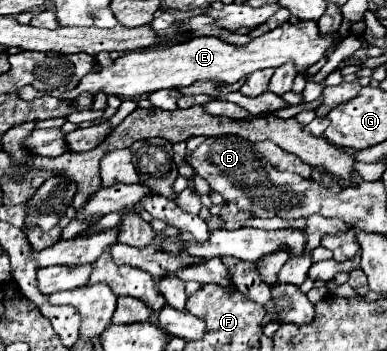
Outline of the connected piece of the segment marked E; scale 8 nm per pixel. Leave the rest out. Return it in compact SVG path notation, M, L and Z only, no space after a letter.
M299 21L299 23L283 23L271 31L267 31L261 37L251 39L245 45L233 45L217 37L193 37L185 43L171 45L171 47L151 47L145 51L133 51L125 53L109 67L101 67L99 71L87 73L79 85L71 91L39 91L31 85L21 87L17 91L19 99L37 99L43 95L59 95L59 99L75 99L81 93L107 93L107 95L117 95L125 99L137 99L141 95L147 95L157 89L177 89L177 87L187 87L195 81L223 81L223 83L237 83L241 77L265 69L265 67L279 67L287 61L295 61L297 71L307 69L309 65L317 63L327 49L333 47L335 35L321 37L317 23L315 21Z

